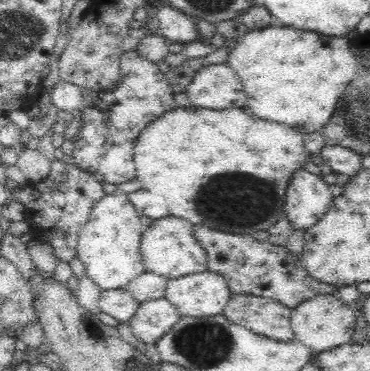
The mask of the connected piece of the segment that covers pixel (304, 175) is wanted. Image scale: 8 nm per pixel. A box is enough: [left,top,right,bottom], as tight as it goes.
[284,169,334,231]

